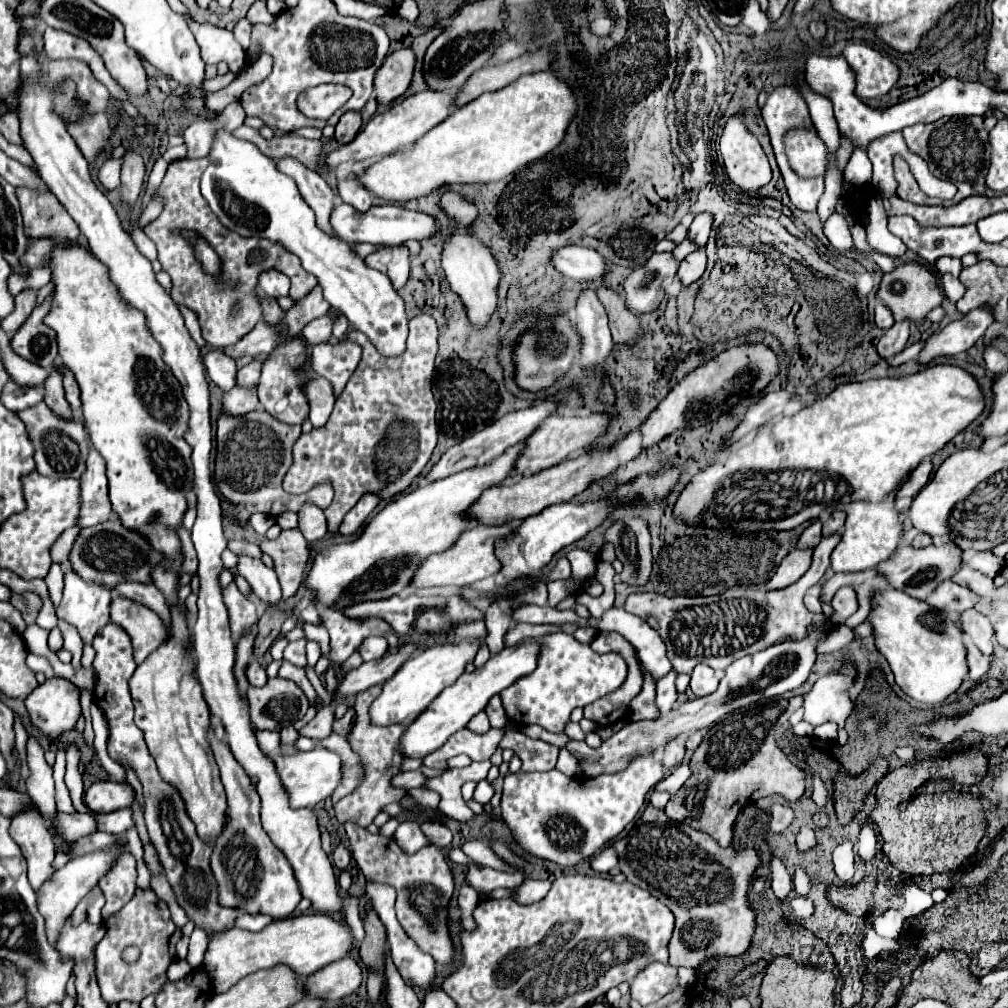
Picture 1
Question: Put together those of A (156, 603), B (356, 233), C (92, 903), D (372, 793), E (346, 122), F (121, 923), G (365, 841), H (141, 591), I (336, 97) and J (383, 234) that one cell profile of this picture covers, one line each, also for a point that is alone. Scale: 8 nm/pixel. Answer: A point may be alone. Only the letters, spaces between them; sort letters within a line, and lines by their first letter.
A H
B J
C
D
E
F
G
I

